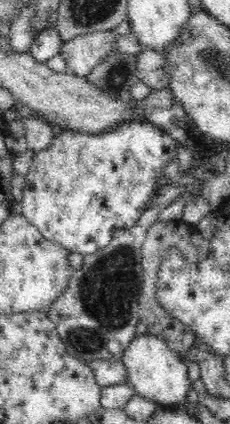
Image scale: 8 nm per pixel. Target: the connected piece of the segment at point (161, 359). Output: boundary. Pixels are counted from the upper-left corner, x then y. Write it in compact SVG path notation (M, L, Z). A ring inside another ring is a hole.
M146 332L141 335L134 335L128 347L124 349L121 358L124 368L130 379L135 393L155 404L165 407L179 407L187 399L187 395L193 394L192 383L188 379L188 367L177 352L170 349L168 344L157 335Z

